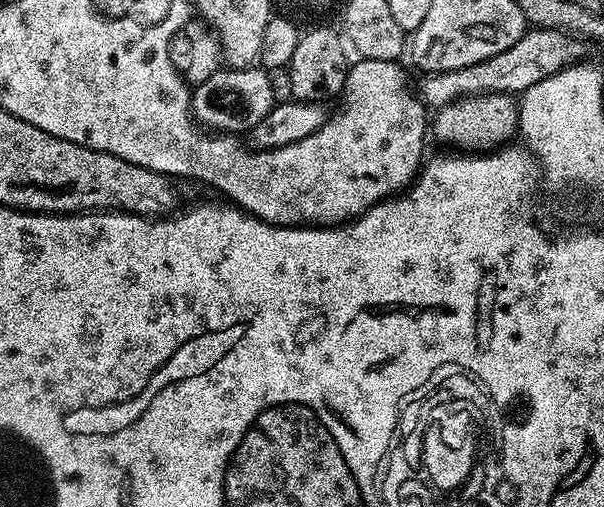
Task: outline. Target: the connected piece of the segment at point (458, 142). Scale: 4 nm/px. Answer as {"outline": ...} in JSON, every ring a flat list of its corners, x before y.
{"outline":[[482,94,479,97,462,98,446,105,435,114,432,121,432,133,444,143,456,147,458,151,468,153,491,152,505,146,513,134,518,131,518,104,511,94]]}

